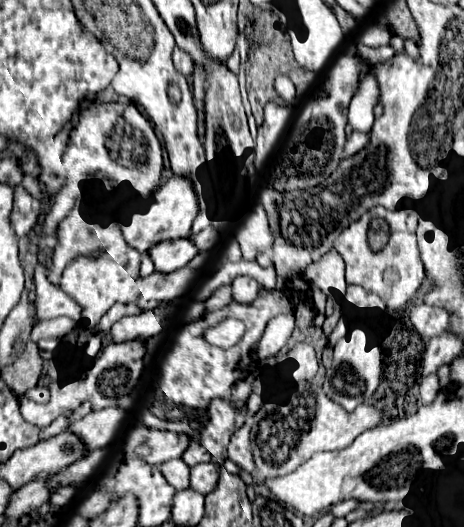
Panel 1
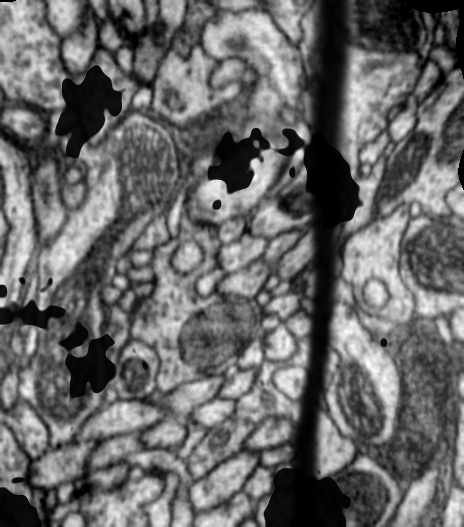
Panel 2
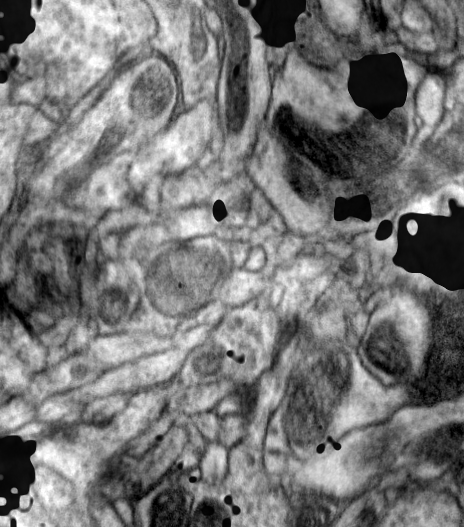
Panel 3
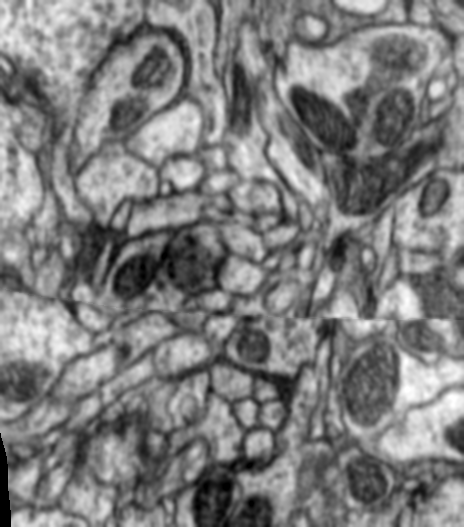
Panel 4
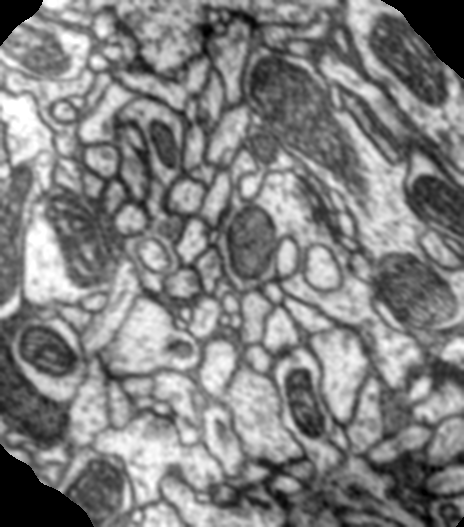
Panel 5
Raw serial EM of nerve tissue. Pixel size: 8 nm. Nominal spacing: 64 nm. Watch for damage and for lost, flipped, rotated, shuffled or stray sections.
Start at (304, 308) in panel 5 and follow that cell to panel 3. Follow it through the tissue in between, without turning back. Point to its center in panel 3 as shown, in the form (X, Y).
(213, 153)

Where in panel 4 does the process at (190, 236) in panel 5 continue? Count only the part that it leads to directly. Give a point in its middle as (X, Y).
(218, 328)

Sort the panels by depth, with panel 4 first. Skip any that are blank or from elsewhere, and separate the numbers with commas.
4, 1, 3, 2, 5

